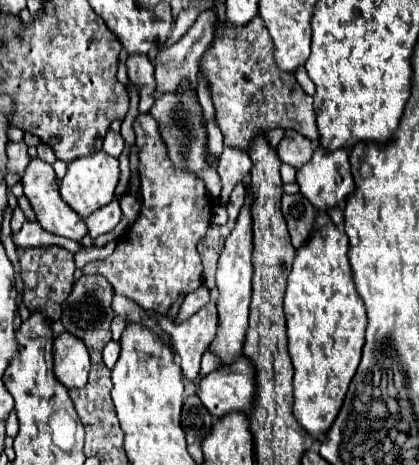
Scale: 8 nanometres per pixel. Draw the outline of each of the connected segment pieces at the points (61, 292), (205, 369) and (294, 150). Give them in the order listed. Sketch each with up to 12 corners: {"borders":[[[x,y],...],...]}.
{"borders":[[[63,247],[17,249],[23,305],[57,321],[73,287]],[[205,351],[199,377],[209,375],[219,367],[215,355]],[[289,129],[277,151],[299,169],[311,159],[313,143]]]}

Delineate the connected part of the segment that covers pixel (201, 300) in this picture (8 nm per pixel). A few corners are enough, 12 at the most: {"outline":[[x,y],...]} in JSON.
{"outline":[[205,285],[189,293],[173,321],[189,319],[209,303]]}

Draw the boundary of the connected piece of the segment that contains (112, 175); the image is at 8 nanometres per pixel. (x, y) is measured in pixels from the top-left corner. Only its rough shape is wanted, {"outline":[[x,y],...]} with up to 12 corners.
{"outline":[[119,161],[69,163],[63,201],[85,219],[115,197]]}

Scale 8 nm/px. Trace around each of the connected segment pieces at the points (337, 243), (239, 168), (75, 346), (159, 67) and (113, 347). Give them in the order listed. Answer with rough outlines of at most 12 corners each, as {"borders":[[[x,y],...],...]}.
{"borders":[[[319,211],[285,291],[295,419],[329,431],[367,313]],[[225,147],[219,157],[221,203],[251,171],[245,151]],[[75,335],[53,341],[55,377],[85,387],[89,351]],[[215,11],[199,13],[169,49],[159,49],[157,91],[173,91],[181,77],[197,89],[199,59],[213,41]],[[119,341],[103,349],[103,361],[107,367],[113,367],[121,351]]]}

